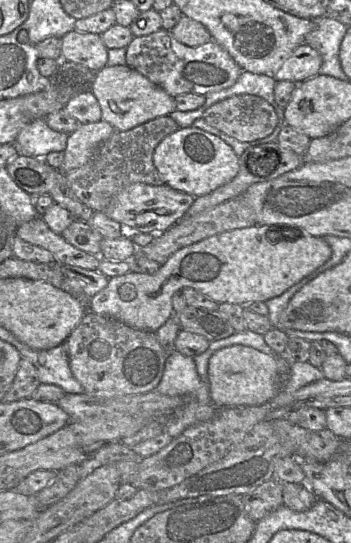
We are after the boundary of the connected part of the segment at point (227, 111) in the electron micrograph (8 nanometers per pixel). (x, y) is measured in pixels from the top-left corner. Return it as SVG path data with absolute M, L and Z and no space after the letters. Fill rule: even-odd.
M240 94L209 107L202 117L209 125L240 142L269 136L276 128L278 116L265 99Z

